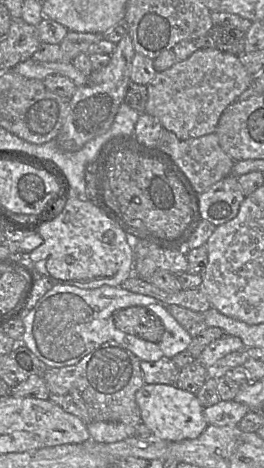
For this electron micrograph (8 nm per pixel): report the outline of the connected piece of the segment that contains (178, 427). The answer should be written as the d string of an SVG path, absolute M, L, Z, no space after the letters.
M144 384L136 393L136 403L143 422L156 437L167 441L182 441L199 437L208 424L203 416L204 407L195 394L175 385Z

